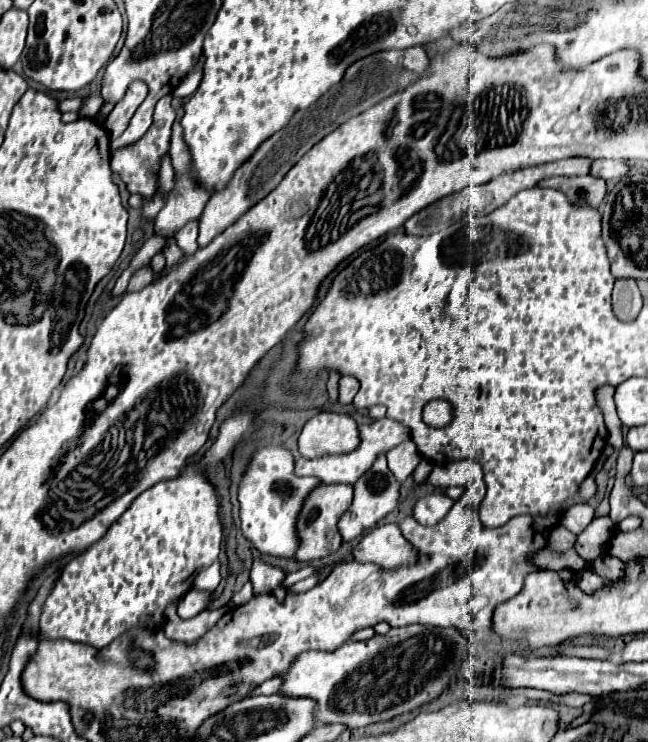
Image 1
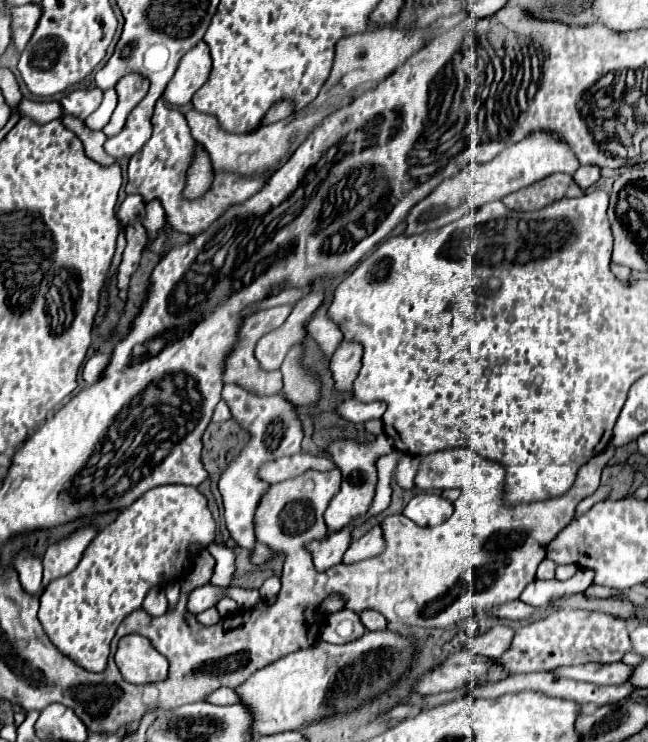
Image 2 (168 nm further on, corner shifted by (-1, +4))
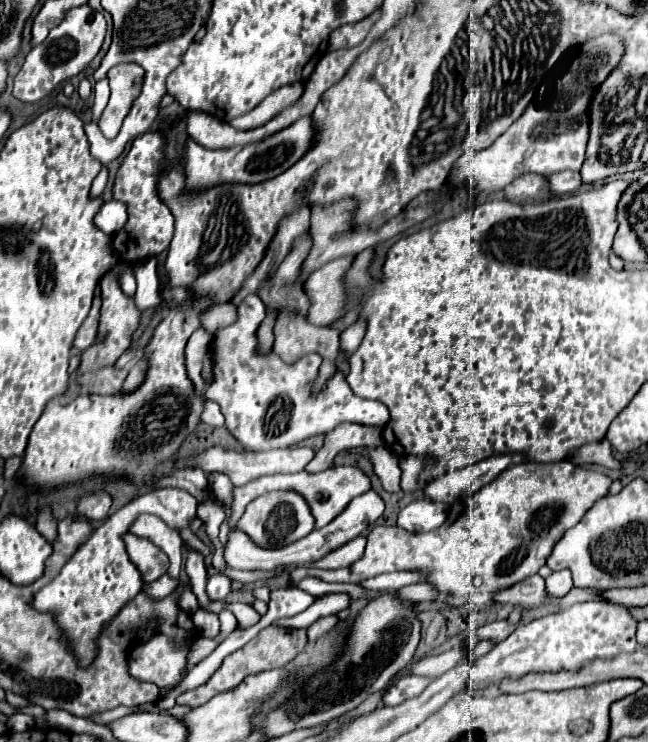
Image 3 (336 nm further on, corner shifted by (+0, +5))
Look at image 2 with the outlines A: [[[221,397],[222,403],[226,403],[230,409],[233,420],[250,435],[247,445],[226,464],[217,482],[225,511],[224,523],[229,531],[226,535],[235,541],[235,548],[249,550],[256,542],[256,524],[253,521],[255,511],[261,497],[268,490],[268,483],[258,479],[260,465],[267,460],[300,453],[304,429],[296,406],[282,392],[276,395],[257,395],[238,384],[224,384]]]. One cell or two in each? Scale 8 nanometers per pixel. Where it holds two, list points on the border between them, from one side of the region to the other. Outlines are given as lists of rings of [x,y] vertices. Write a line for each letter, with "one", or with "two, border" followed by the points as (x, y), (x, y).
A: one

